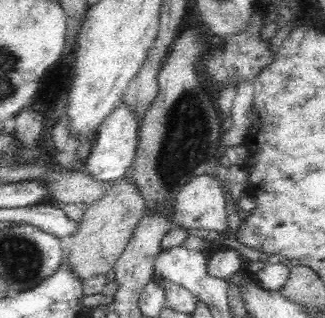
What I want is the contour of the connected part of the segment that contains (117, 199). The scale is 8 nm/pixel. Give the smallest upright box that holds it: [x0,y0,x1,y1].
[68,177,144,281]

